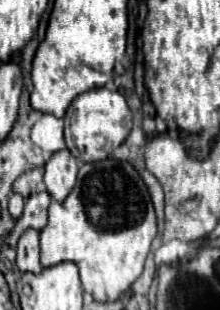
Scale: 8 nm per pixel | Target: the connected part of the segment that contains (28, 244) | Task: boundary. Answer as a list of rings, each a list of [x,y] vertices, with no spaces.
[[[25,231],[17,243],[17,267],[19,271],[29,273],[41,273],[43,267],[39,263],[39,233],[37,231]]]

